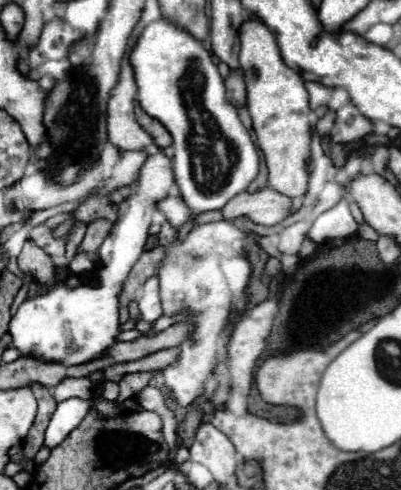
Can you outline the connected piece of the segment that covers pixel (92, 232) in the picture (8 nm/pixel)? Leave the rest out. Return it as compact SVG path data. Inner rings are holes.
M106 219L90 223L88 229L86 229L86 235L84 235L84 239L82 239L80 247L78 247L78 253L86 253L90 257L96 257L102 241L110 235L110 229L112 229L112 223L106 221Z

